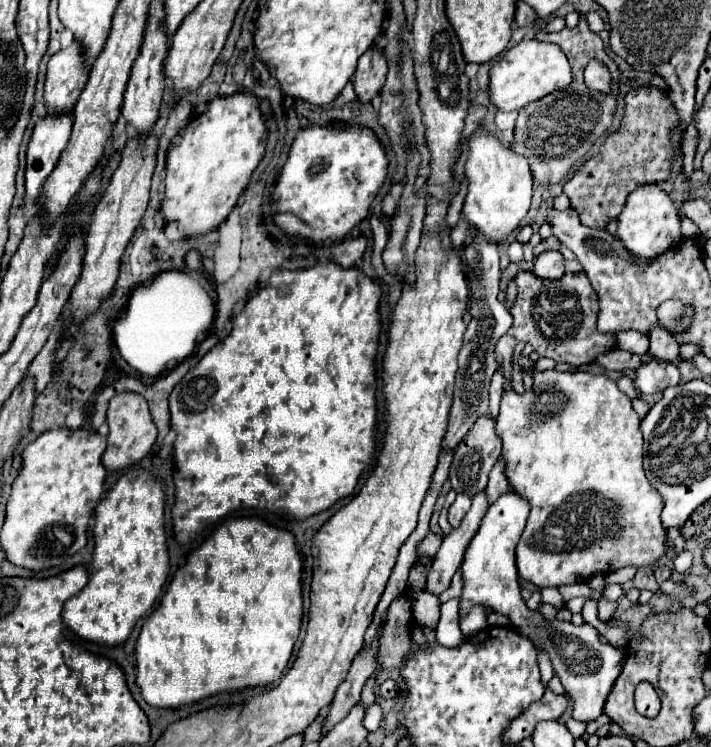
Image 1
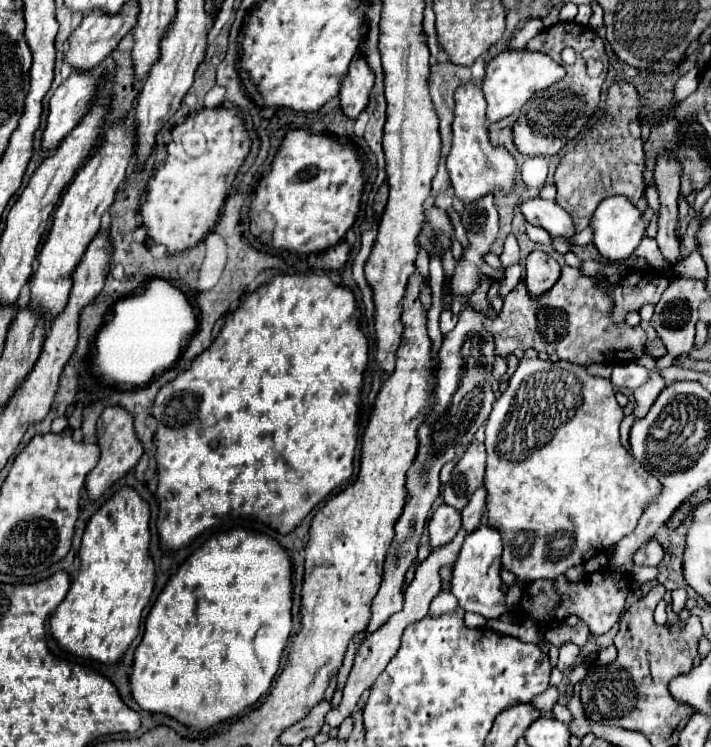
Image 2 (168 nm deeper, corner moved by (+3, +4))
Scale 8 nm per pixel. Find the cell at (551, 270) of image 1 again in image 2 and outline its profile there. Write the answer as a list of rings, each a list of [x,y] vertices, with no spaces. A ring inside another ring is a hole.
[[[532,251],[526,261],[526,283],[532,295],[546,293],[560,279],[560,263],[546,251]]]

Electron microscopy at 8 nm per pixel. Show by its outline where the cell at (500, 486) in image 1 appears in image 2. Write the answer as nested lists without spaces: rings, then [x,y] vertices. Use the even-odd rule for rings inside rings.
[[[478,487],[470,497],[470,503],[466,505],[466,509],[462,509],[462,527],[468,533],[472,533],[480,525],[484,511],[486,511],[486,489]]]

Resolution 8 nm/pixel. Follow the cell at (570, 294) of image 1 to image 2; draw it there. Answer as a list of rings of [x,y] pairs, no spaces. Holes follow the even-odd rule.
[[[562,267],[562,275],[556,281],[556,285],[542,293],[542,297],[530,297],[530,291],[526,289],[526,281],[518,281],[518,285],[504,297],[504,307],[496,319],[486,321],[486,329],[494,333],[494,343],[496,343],[496,353],[508,357],[516,349],[528,349],[534,347],[540,353],[548,355],[558,355],[558,359],[572,361],[576,365],[586,365],[586,363],[618,363],[624,359],[638,359],[642,357],[642,347],[646,343],[646,333],[644,329],[638,327],[628,327],[626,323],[612,323],[610,321],[612,313],[612,301],[608,295],[604,295],[596,287],[596,277],[586,277],[580,273],[580,269]]]

